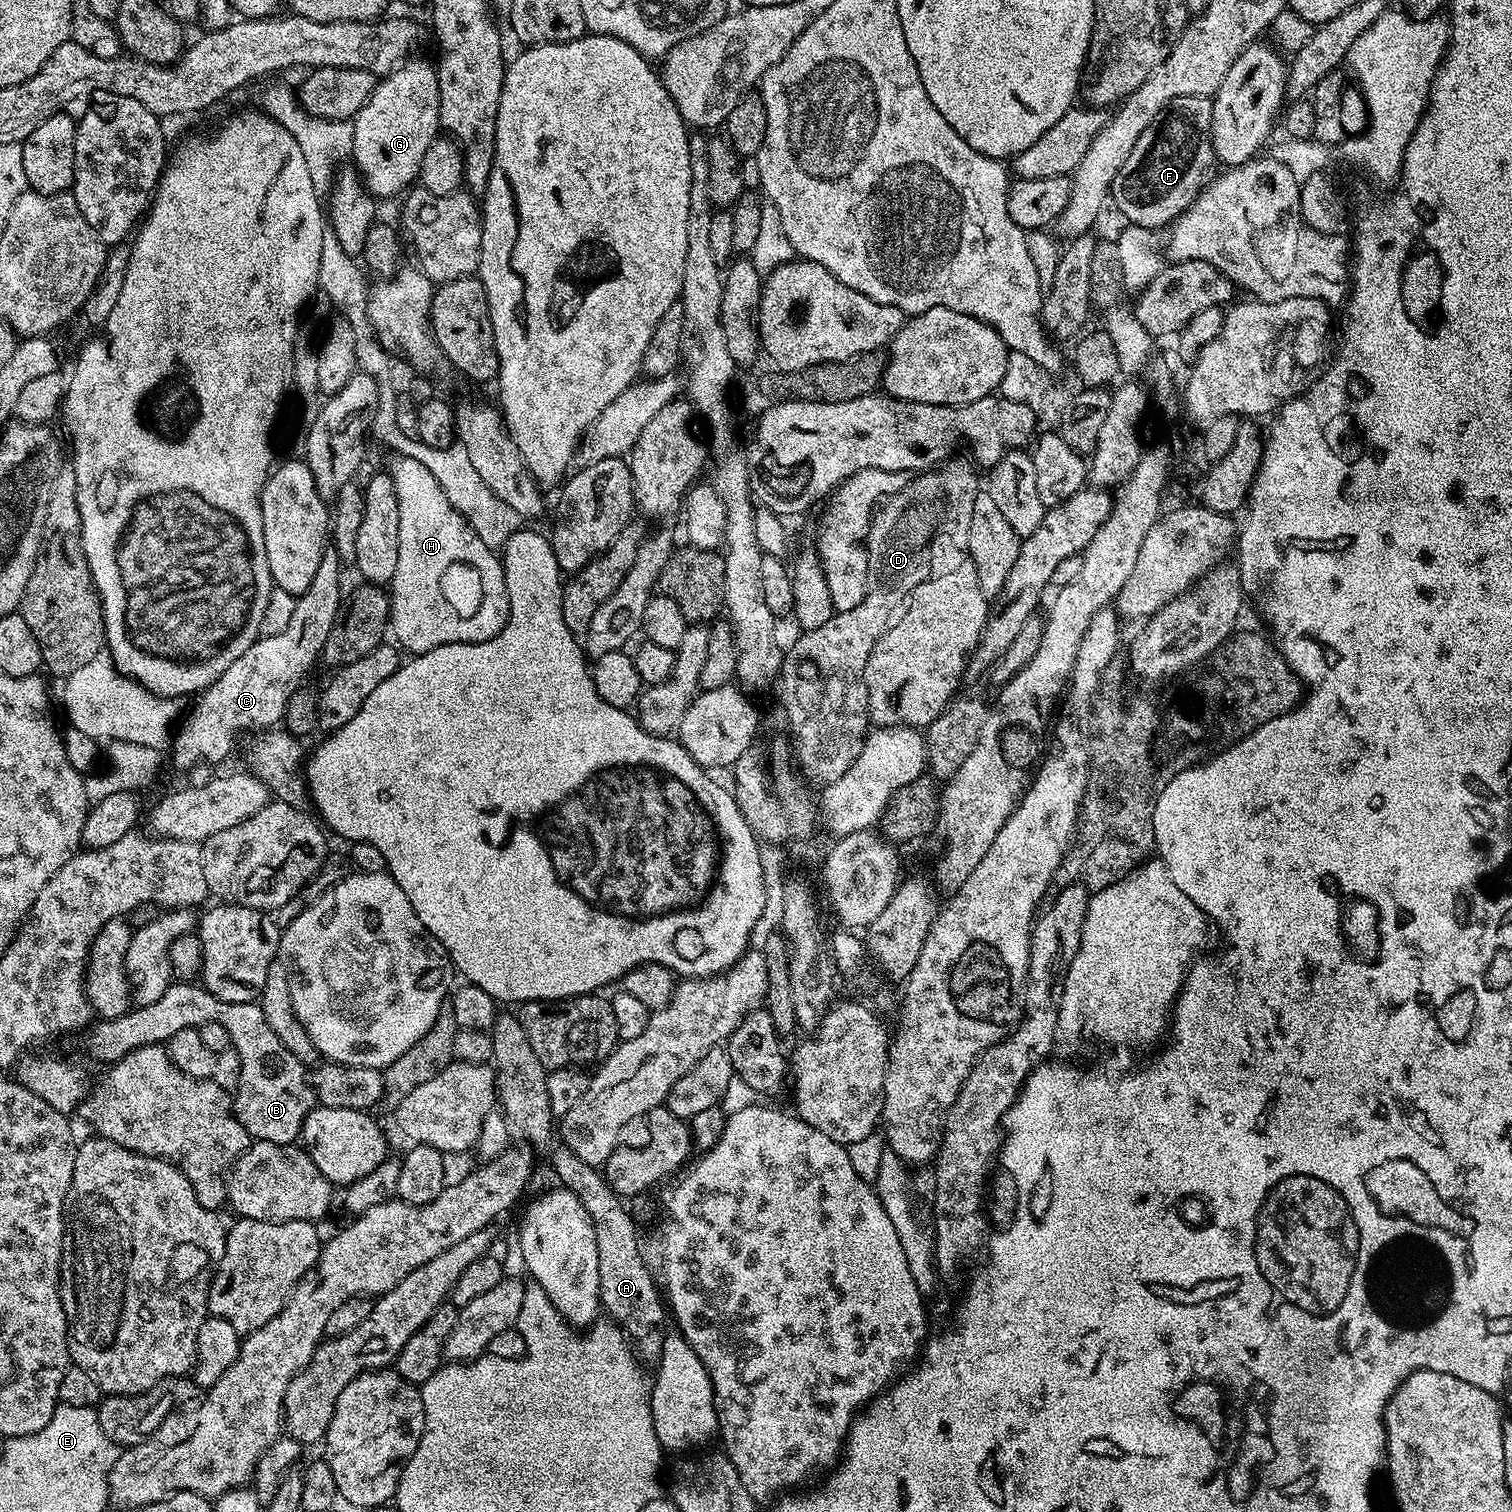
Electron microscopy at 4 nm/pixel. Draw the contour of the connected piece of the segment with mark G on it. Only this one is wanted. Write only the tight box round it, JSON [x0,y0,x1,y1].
[350,59,441,198]

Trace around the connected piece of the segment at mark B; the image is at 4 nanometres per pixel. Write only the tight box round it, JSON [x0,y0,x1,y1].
[83,982,317,1144]

